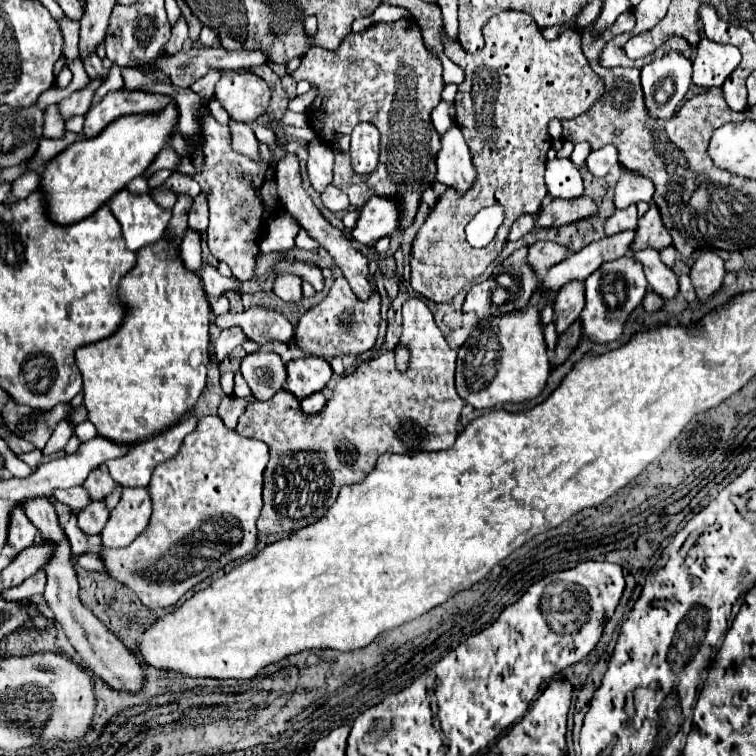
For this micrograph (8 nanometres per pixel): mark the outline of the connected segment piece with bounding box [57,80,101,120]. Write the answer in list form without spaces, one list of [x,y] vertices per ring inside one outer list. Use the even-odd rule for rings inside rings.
[[[91,80],[85,90],[79,90],[79,92],[75,92],[75,94],[71,94],[67,100],[61,100],[61,102],[57,104],[61,118],[63,118],[63,120],[69,120],[69,118],[73,118],[73,116],[83,116],[83,114],[87,112],[87,108],[89,108],[91,100],[93,100],[95,90],[97,90],[99,86],[101,86],[101,80]]]

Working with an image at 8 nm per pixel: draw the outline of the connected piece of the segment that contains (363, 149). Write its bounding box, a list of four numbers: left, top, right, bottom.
[351,124,379,174]

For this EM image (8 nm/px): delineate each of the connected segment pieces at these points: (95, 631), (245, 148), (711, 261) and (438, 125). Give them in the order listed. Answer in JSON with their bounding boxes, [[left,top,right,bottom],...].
[[23,498,143,694],[229,120,259,156],[691,250,725,300],[431,102,455,134]]

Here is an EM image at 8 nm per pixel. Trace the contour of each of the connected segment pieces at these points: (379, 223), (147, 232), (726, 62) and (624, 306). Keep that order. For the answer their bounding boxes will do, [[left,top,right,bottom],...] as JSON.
[[347,196,399,244],[109,190,171,252],[693,38,741,88],[579,254,647,344]]

